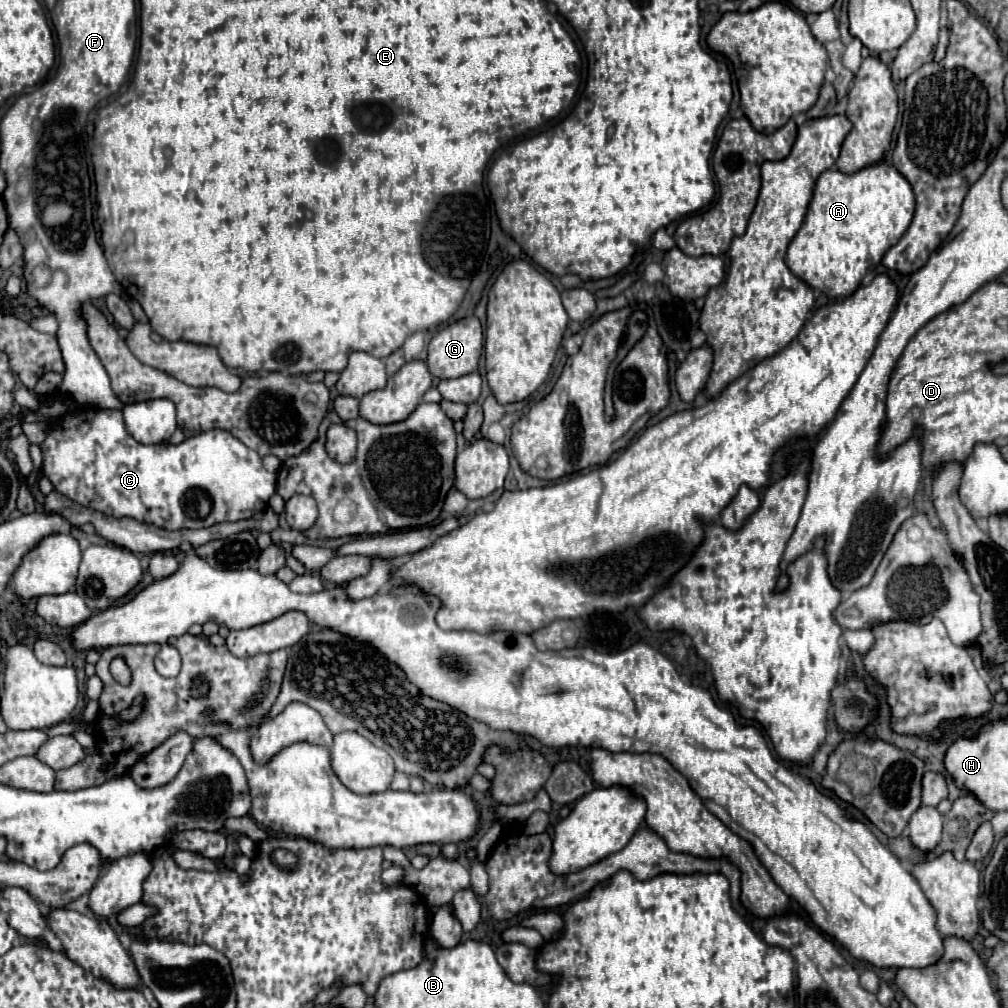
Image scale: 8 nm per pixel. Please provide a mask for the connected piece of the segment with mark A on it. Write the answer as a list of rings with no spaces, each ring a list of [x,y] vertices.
[[[885,162],[866,166],[854,174],[840,170],[822,172],[816,180],[802,228],[788,246],[788,268],[828,298],[854,294],[866,272],[880,264],[884,252],[892,248],[910,226],[914,202],[908,180]]]

